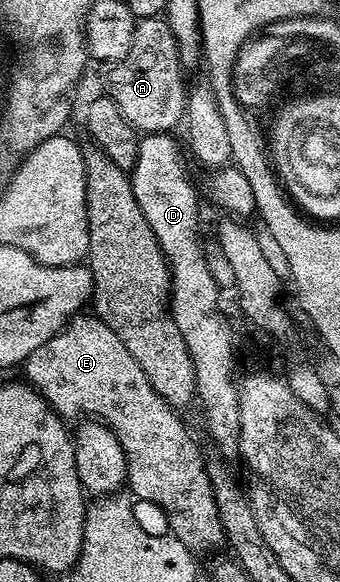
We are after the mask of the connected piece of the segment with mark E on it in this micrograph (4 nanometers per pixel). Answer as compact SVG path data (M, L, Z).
M77 315L64 326L60 332L55 333L38 351L34 351L26 358L22 366L27 384L31 385L37 393L41 393L49 407L59 417L71 419L99 419L107 425L112 433L122 443L122 451L126 455L128 464L127 488L132 488L133 498L141 497L152 505L157 505L164 512L168 520L167 532L182 542L193 554L201 555L207 549L216 549L225 544L222 523L218 519L218 507L214 503L214 491L210 487L208 478L208 465L200 454L194 438L188 434L186 426L180 422L175 408L169 405L156 394L150 379L138 367L134 355L126 351L122 339L106 327L100 318L95 315Z

